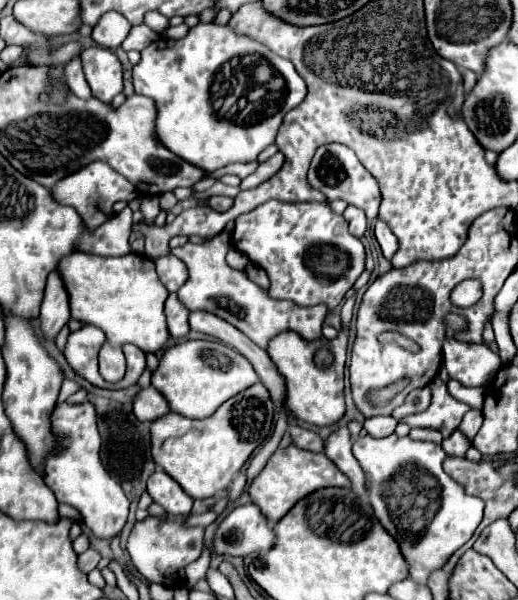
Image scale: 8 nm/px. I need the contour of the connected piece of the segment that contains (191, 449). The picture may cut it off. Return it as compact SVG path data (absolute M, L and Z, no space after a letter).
M260 382L252 384L250 388L246 388L242 392L238 392L236 396L226 400L212 416L202 418L202 420L190 420L190 418L184 418L184 416L176 414L176 412L168 412L168 414L160 416L158 420L154 420L150 424L152 460L168 476L172 476L188 496L192 496L192 498L210 498L216 492L226 490L230 486L230 482L232 482L234 472L238 472L246 464L250 454L258 446L264 444L264 438L270 436L272 418L274 418L274 404L270 400L268 390Z

